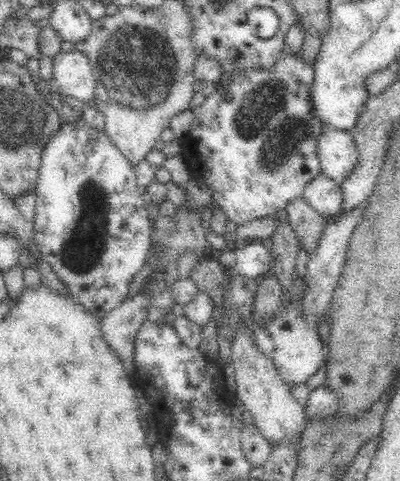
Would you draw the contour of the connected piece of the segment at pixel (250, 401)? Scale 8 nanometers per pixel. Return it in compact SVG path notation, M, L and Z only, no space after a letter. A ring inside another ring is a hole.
M240 331L233 341L233 367L236 375L236 392L240 401L249 409L254 427L271 447L283 444L299 449L298 443L307 427L304 406L301 405L290 387L277 377L277 370L269 357L262 355L252 343L247 332Z

